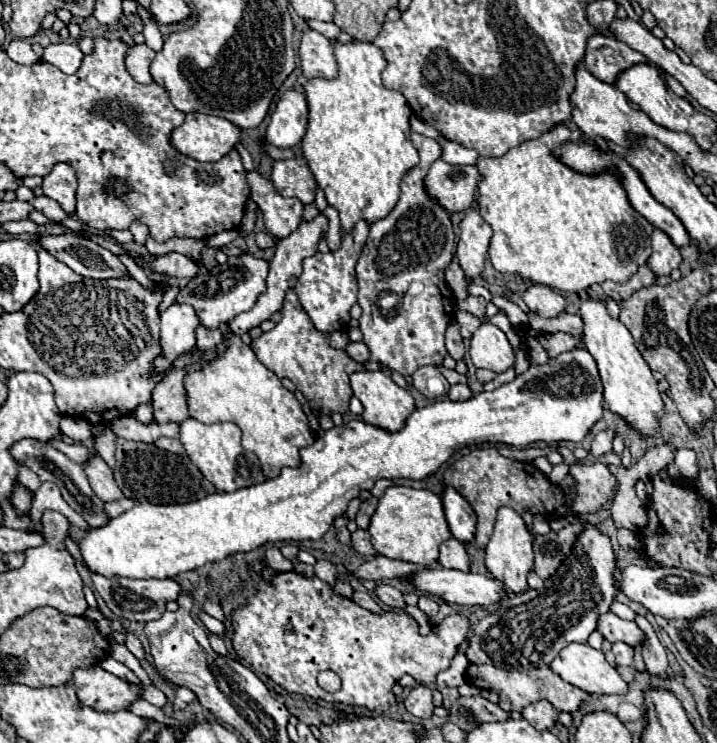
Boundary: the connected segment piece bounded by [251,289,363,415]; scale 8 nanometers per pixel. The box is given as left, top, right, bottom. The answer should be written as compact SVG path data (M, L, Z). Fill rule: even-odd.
M295 289L287 291L281 315L283 319L271 331L253 339L251 349L255 351L257 359L277 377L287 377L289 381L293 381L293 385L305 395L313 409L319 409L327 415L331 413L343 415L353 395L349 385L349 373L363 369L363 365L353 361L345 351L331 347L329 335L315 329L309 315L303 311Z

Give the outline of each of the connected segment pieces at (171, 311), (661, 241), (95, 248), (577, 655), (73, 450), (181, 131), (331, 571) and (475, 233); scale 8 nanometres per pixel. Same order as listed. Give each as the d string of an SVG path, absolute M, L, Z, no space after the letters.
M173 303L161 313L161 347L163 357L155 359L153 367L159 371L169 369L171 359L189 351L195 345L193 329L199 325L195 307L187 303Z
M655 229L651 235L651 257L647 261L647 265L651 267L651 271L655 271L655 275L669 275L671 269L677 269L681 263L681 253L679 249L673 245L673 241L669 241L669 235L661 229Z
M43 233L37 237L37 241L55 259L59 259L61 263L65 263L83 277L109 279L127 275L127 269L119 261L119 257L91 239L79 237L75 233L61 233L61 235Z
M587 643L567 645L559 657L553 659L551 669L567 683L591 693L613 695L627 693L627 683L621 679L615 667L611 667L605 655Z
M49 441L55 449L59 449L59 451L63 451L69 459L73 459L73 461L77 461L77 463L85 463L87 459L89 459L89 453L87 453L87 449L83 447L83 445L67 445L67 443L63 443L63 441Z
M189 113L185 117L185 123L171 133L171 145L183 155L193 157L197 161L219 161L229 151L233 151L239 141L241 141L241 129L237 125L233 125L223 117L213 117L205 113Z
M321 559L321 561L315 563L315 575L317 575L319 579L323 579L323 581L327 581L327 583L333 585L335 579L337 579L337 569L335 569L335 565L333 565L331 561Z
M477 207L469 209L461 221L461 235L457 243L459 265L469 281L479 277L483 271L489 239L491 239L491 227L485 223L479 209Z

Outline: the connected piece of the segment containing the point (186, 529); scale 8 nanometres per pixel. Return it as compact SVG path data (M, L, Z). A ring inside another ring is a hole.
M579 349L579 351L569 351L569 353L563 353L563 355L557 355L555 359L551 359L551 363L547 365L537 365L537 367L529 367L523 375L517 375L511 383L487 393L479 393L479 395L473 395L471 399L467 401L449 401L449 399L443 399L443 401L435 401L433 405L427 405L423 409L415 409L409 419L405 421L405 427L399 429L399 431L385 431L381 427L373 427L365 421L349 421L341 427L333 427L329 431L325 431L311 447L303 447L301 451L301 465L299 467L285 467L281 471L281 475L277 479L267 479L259 485L251 485L251 487L245 487L245 489L237 489L233 493L213 493L213 495L207 495L205 499L199 499L195 503L183 503L183 505L151 505L151 503L139 503L135 505L133 509L125 511L123 515L115 517L115 519L109 519L107 525L103 527L95 527L95 529L89 529L87 535L79 541L79 551L81 551L81 557L83 557L83 563L89 571L93 573L99 573L103 577L129 577L129 579L169 579L169 577L177 577L179 573L183 571L191 571L191 569L197 569L205 563L213 563L213 561L221 561L233 553L243 553L243 551L251 551L251 549L257 549L261 547L263 543L267 541L303 541L303 539L321 539L327 529L333 525L333 519L341 513L347 511L347 505L353 497L359 495L361 489L371 489L373 483L381 477L385 479L395 479L395 477L403 477L403 479L425 479L427 475L435 473L449 457L451 453L455 453L457 449L461 447L467 447L467 445L475 445L475 443L507 443L507 445L513 445L513 447L527 447L535 441L545 441L545 443L553 443L553 441L583 441L583 437L589 433L589 429L601 419L603 415L603 387L601 387L601 379L599 379L599 371L597 371L597 363L595 359L591 359L591 355L587 355L587 349Z

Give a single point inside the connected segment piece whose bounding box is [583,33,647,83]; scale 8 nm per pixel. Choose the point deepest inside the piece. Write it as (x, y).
(606, 57)

